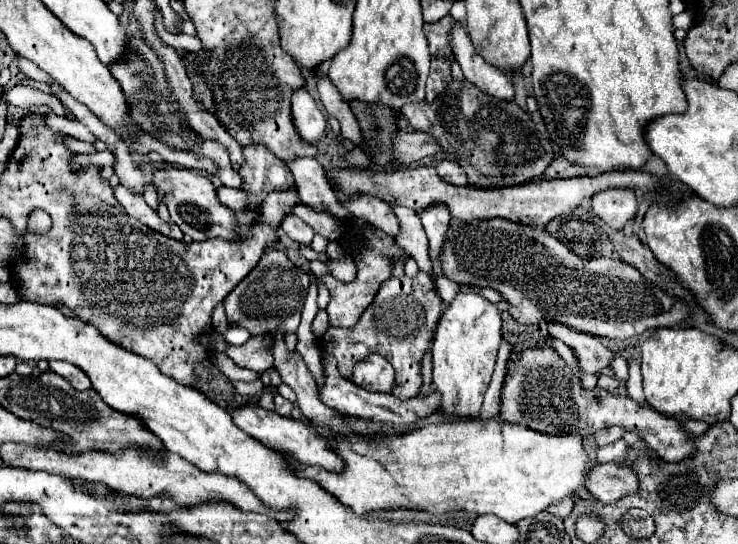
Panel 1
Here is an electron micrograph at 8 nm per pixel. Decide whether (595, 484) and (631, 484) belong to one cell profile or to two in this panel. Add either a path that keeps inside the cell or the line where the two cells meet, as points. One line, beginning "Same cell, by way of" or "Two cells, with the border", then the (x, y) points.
Same cell, by way of (619, 484)

